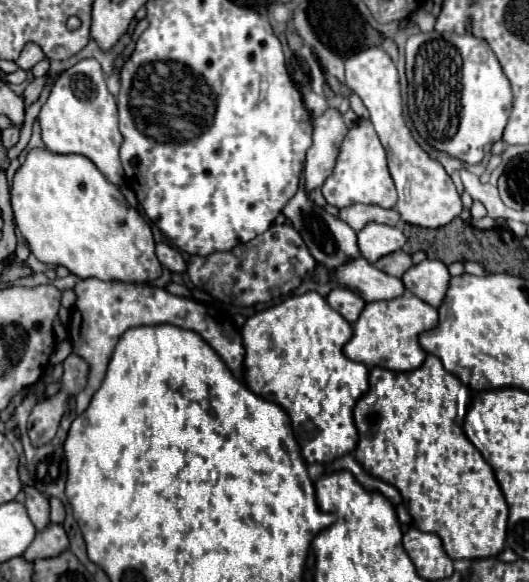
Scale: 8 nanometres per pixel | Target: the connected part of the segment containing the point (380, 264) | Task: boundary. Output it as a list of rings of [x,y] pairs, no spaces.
[[[395,251],[395,253],[389,253],[387,257],[381,257],[377,263],[373,263],[377,269],[381,269],[381,271],[385,271],[385,273],[389,273],[389,275],[393,275],[393,277],[401,277],[411,265],[413,265],[413,261],[411,261],[411,255],[407,255],[405,251]]]

